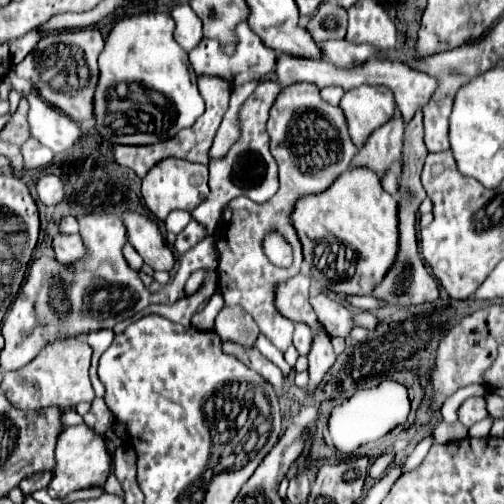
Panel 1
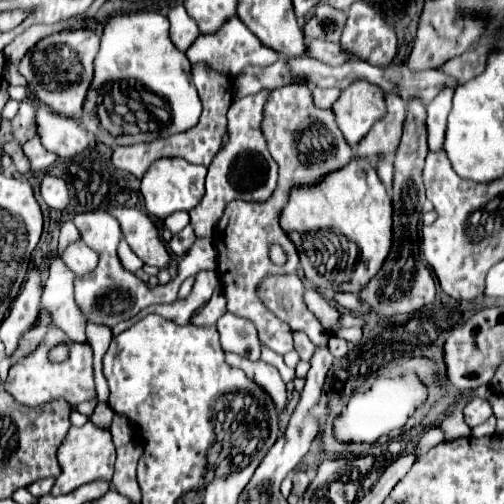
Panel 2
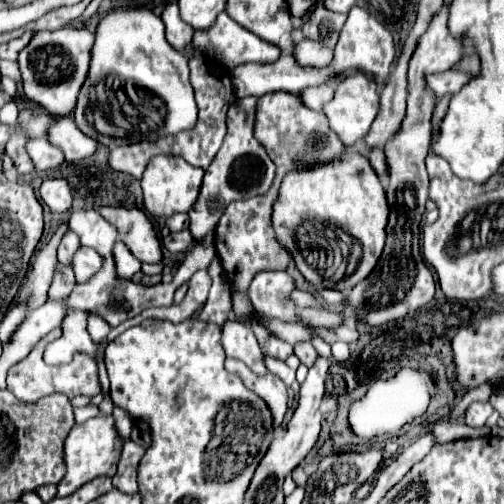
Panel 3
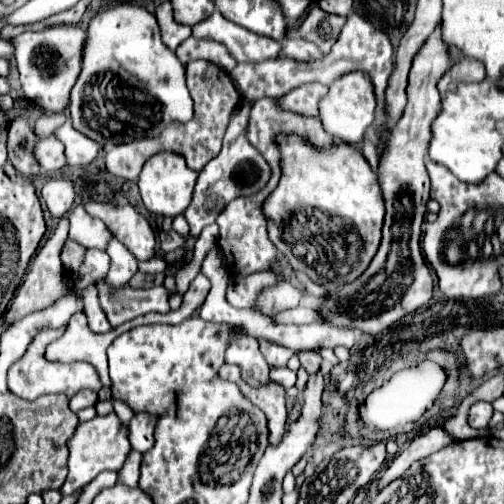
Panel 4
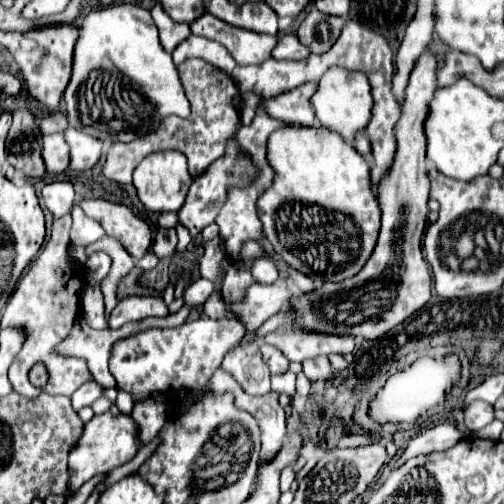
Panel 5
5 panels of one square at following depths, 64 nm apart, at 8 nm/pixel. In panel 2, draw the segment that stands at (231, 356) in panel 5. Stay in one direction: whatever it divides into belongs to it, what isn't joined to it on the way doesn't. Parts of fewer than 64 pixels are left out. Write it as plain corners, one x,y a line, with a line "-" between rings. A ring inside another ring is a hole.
226,312
216,322
216,328
220,332
220,342
222,342
224,350
240,352
240,356
248,356
250,360
260,358
258,332
256,332
256,326
250,320
240,318
232,312

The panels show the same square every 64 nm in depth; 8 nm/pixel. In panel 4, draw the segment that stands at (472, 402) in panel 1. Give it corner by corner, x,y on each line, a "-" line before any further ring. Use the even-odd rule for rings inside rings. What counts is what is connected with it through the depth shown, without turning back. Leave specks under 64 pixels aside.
474,402
470,406
470,414
468,414
468,424
472,428
486,428
488,422
492,418
492,406
488,402

